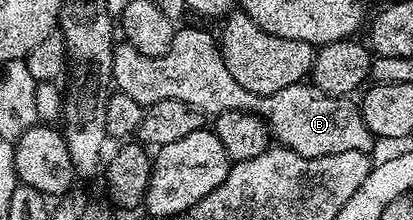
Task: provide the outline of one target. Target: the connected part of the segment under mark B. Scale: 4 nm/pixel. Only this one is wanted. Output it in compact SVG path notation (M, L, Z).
M181 28L174 31L171 46L161 56L139 54L135 46L118 43L113 50L113 78L116 91L135 98L143 106L160 100L187 102L206 117L215 118L224 112L253 112L269 127L270 137L280 147L307 158L327 154L343 154L347 150L372 153L375 137L367 130L363 114L352 99L340 96L322 96L312 83L283 86L275 94L256 96L239 86L223 62L219 40L205 28Z

